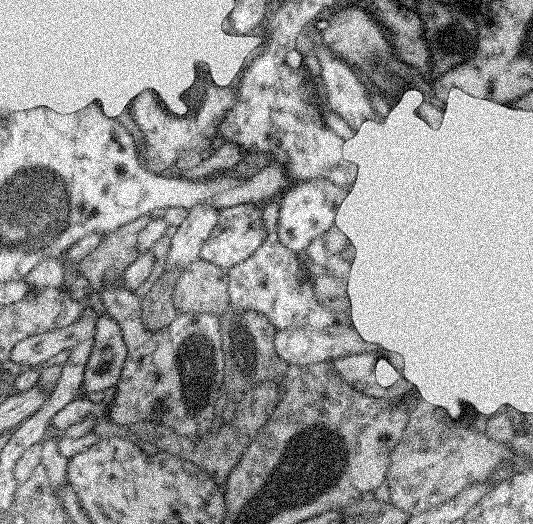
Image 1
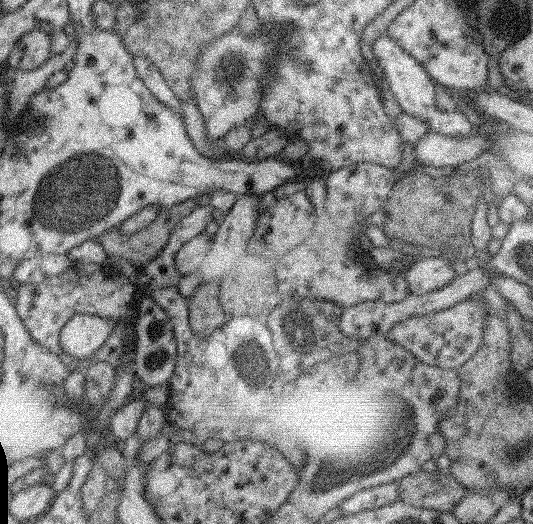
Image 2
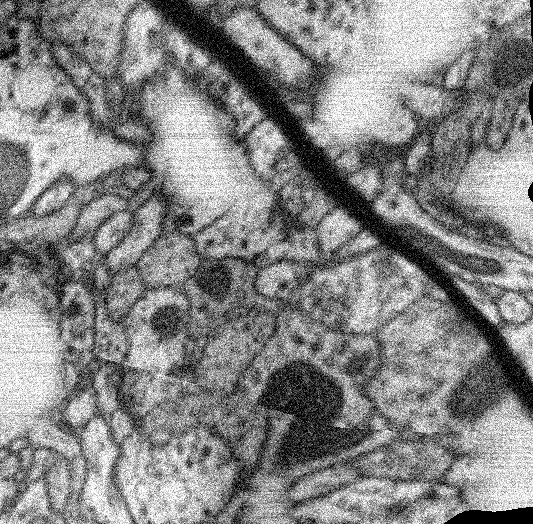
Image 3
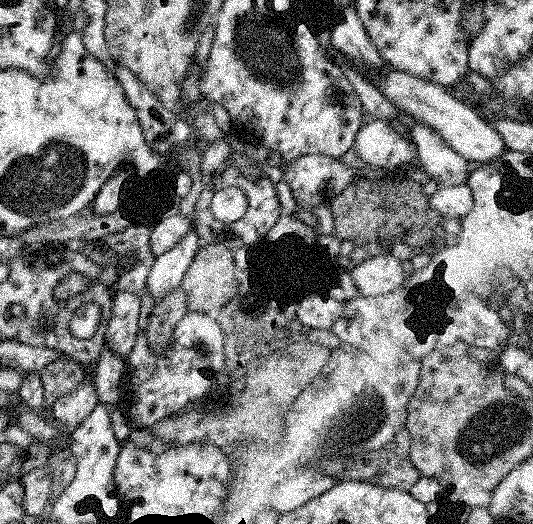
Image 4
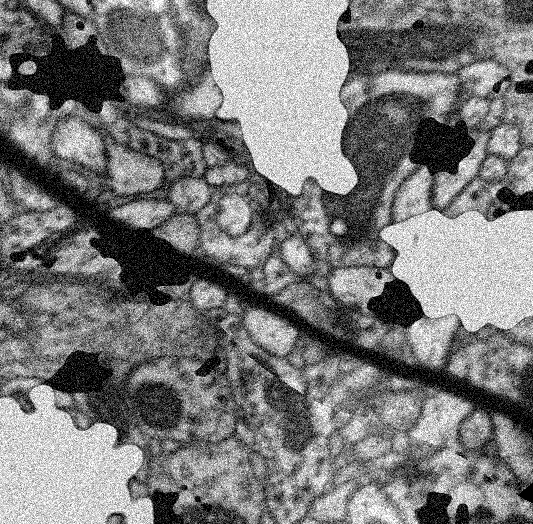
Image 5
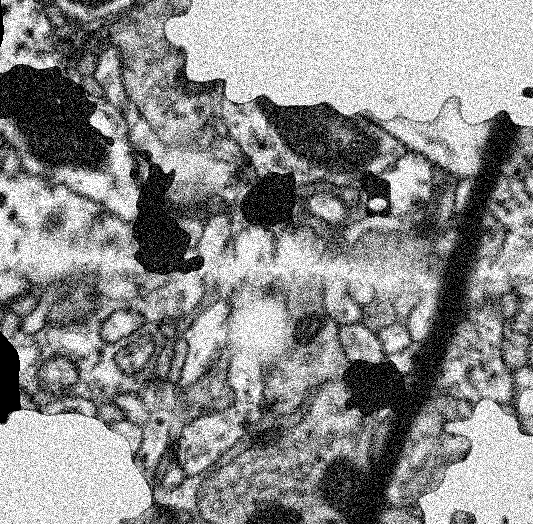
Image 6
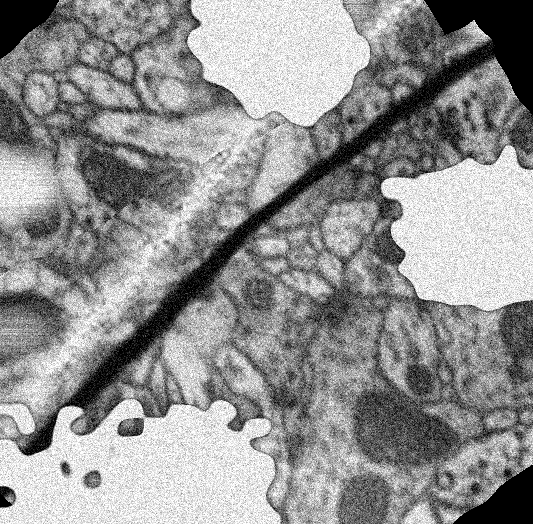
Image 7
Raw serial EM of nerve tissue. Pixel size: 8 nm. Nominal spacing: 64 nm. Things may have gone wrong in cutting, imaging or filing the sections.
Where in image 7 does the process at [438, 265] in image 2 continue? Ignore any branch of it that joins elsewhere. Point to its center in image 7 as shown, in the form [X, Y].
[347, 222]

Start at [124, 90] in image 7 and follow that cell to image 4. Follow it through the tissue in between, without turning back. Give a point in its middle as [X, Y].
[349, 37]

